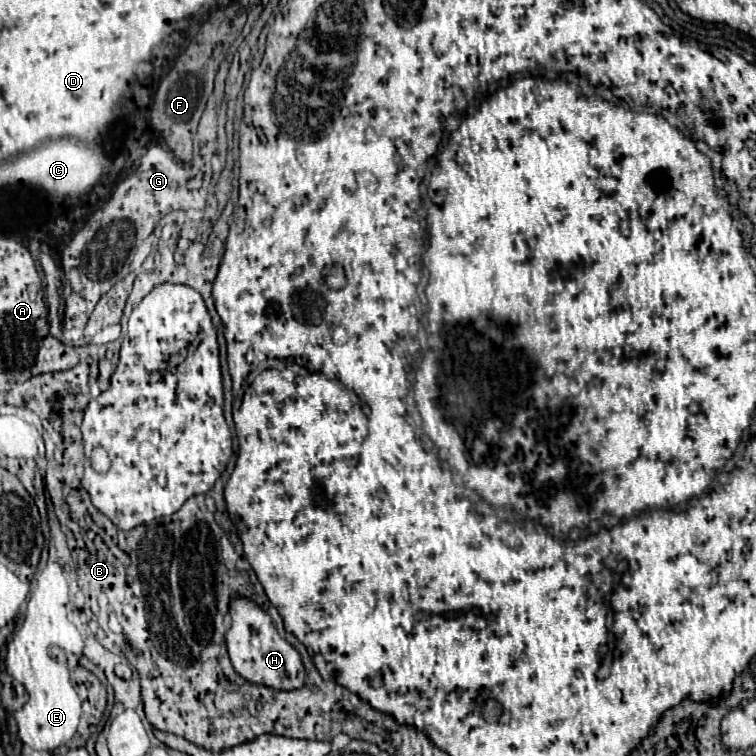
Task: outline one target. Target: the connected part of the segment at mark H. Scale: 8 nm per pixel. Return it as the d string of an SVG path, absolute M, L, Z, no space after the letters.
M236 598L230 604L232 628L226 634L226 648L234 670L254 684L272 686L276 690L294 690L304 686L306 672L300 654L276 632L270 616L246 598Z

